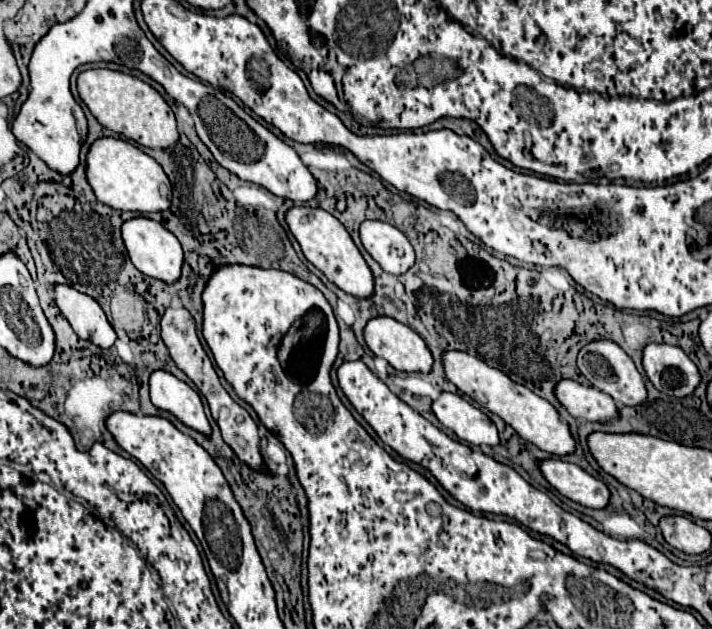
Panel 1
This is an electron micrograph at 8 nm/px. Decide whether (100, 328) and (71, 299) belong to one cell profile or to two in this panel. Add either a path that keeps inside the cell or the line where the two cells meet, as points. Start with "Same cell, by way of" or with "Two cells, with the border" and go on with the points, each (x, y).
Same cell, by way of (86, 312)

